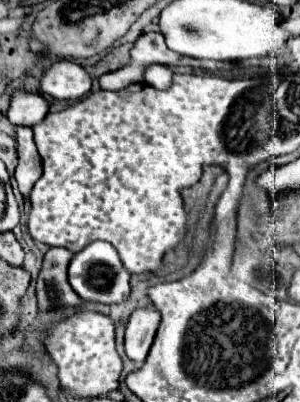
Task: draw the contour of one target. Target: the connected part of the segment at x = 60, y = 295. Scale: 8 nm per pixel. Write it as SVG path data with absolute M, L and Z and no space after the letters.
M50 248L44 254L44 264L38 274L36 296L42 310L52 306L80 306L82 298L72 290L66 278L72 252L66 248Z

